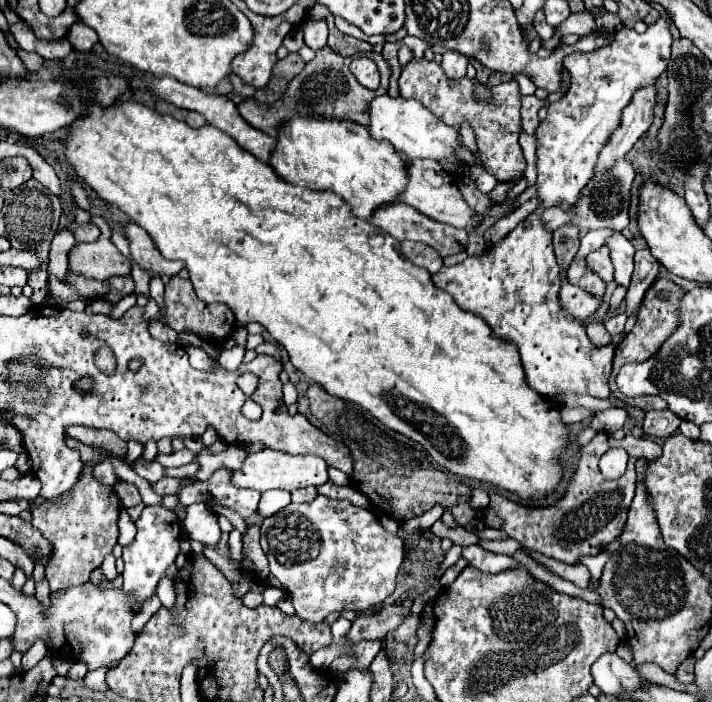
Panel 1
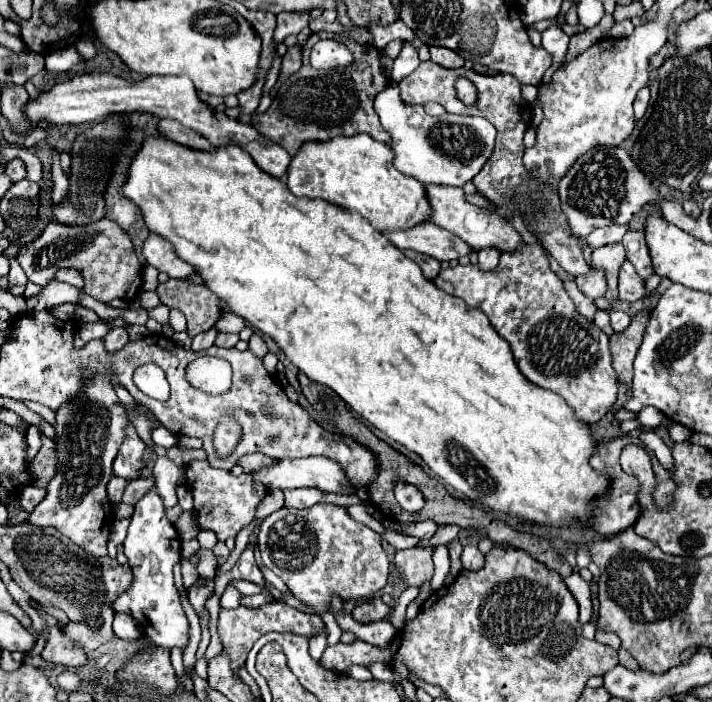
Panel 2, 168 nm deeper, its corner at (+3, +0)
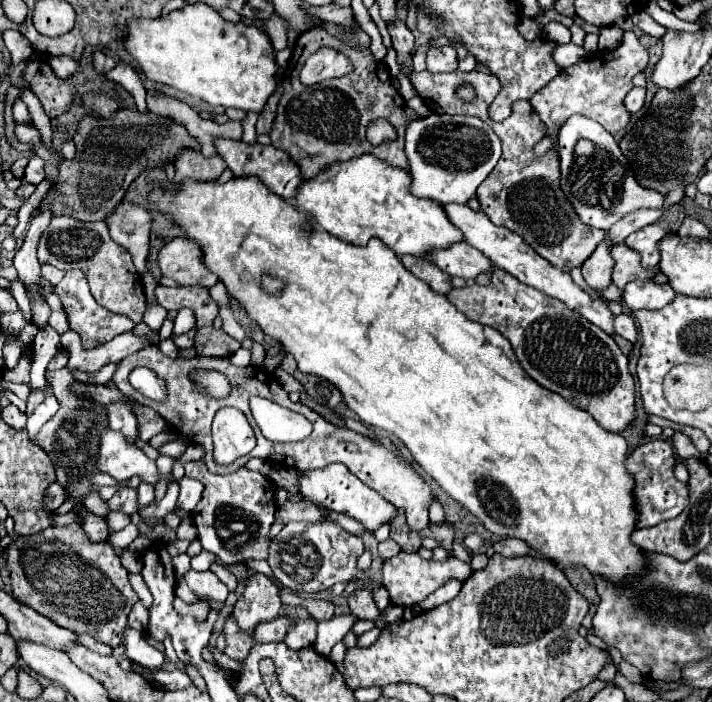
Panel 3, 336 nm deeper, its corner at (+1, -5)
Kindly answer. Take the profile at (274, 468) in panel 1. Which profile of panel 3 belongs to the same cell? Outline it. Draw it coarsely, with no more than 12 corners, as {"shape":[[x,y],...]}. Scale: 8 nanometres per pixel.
{"shape":[[343,464],[301,472],[301,494],[375,532],[393,504]]}

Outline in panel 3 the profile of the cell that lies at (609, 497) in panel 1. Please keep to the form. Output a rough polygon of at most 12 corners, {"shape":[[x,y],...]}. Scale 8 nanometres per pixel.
{"shape":[[651,440],[627,458],[639,528],[679,516],[687,484],[675,452]]}

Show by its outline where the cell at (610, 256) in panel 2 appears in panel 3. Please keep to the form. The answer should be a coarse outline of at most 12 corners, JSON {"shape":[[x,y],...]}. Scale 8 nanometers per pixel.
{"shape":[[623,242],[613,248],[613,284],[653,280],[659,266],[643,268],[639,252]]}

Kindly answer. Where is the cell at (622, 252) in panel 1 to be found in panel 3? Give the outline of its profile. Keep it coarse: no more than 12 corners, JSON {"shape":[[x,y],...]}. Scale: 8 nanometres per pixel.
{"shape":[[653,280],[625,286],[623,302],[631,310],[661,310],[675,290]]}

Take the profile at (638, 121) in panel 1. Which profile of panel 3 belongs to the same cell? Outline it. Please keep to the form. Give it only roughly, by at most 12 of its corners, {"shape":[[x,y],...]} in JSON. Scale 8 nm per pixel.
{"shape":[[633,88],[625,96],[625,108],[635,114],[643,108],[645,88]]}

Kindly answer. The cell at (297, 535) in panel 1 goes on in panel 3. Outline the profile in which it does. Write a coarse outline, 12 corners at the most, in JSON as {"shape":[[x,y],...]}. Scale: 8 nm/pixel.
{"shape":[[289,522],[269,566],[293,592],[367,580],[359,536]]}

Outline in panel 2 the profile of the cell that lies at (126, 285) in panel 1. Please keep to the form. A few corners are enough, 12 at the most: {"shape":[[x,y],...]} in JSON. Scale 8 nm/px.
{"shape":[[109,219],[53,221],[15,259],[41,287],[59,267],[83,273],[85,293],[131,301],[141,265]]}

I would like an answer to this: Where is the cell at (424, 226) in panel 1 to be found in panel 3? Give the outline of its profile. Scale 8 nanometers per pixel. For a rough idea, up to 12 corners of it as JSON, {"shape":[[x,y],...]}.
{"shape":[[467,242],[433,252],[449,276],[473,280],[495,264]]}

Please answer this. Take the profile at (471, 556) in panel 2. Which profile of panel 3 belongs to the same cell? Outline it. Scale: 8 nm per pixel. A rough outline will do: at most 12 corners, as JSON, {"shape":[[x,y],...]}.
{"shape":[[399,552],[383,564],[391,604],[423,602],[451,578],[473,572],[457,558]]}

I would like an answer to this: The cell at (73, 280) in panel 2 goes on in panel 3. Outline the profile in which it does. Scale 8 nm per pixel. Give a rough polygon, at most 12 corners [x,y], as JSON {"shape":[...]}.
{"shape":[[43,264],[43,278],[57,286],[63,278],[63,270],[57,270],[51,264]]}

